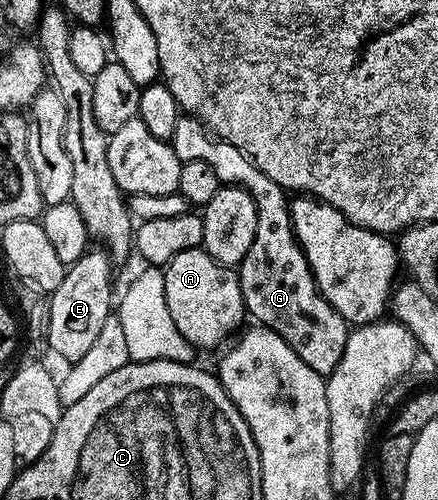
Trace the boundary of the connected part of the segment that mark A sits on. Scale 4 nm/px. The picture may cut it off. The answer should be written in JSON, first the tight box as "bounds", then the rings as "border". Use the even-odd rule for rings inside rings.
{"bounds":[162,249,247,348],"border":[[[204,249],[185,250],[172,256],[172,260],[162,270],[162,275],[164,300],[168,300],[172,324],[176,324],[180,336],[184,336],[184,340],[195,348],[220,345],[239,329],[237,326],[241,324],[242,318],[247,317],[237,269],[212,260],[212,256],[208,256]]]}

